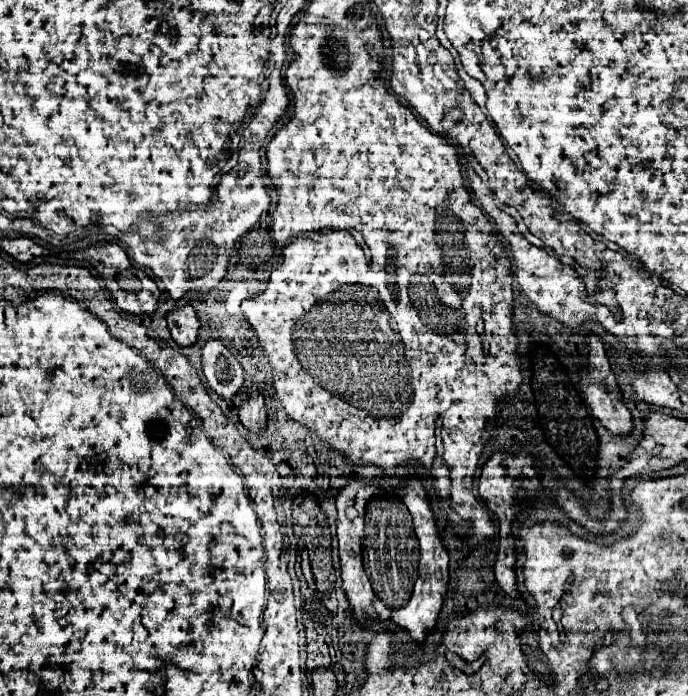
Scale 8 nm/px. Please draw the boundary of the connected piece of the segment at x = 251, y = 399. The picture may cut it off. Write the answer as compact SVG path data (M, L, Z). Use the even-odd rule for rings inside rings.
M253 391L245 397L243 407L239 411L239 421L251 431L251 433L261 433L265 431L265 423L267 423L267 413L265 413L265 403L263 403L263 395Z

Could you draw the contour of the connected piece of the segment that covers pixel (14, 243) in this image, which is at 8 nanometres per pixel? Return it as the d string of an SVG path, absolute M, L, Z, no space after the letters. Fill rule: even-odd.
M17 237L17 239L3 239L3 251L9 253L19 263L29 263L35 257L43 257L48 254L41 245L37 245L29 237Z

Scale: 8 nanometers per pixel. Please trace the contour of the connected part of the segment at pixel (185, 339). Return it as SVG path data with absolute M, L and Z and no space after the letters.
M185 305L181 309L173 309L167 315L167 323L169 323L169 331L171 337L175 339L175 343L179 347L189 347L197 341L197 333L199 333L199 319L193 311L191 305Z

